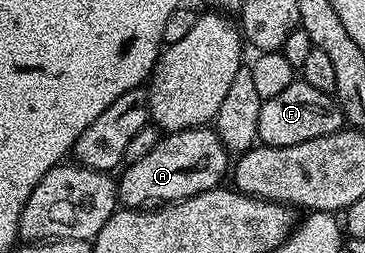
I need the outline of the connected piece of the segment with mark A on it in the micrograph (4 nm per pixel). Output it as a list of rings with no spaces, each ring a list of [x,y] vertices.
[[[209,125],[167,133],[159,137],[156,148],[152,148],[148,156],[129,163],[121,171],[122,178],[117,179],[118,201],[126,208],[150,208],[155,204],[183,202],[185,198],[215,189],[225,174],[227,177],[226,158],[225,144],[217,130]]]

